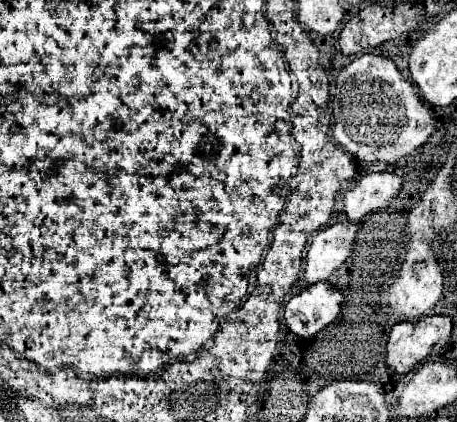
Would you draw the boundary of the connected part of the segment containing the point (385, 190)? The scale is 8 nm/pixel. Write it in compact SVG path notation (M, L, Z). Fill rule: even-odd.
M368 173L342 197L346 219L358 221L366 213L386 207L400 191L400 183L402 179L394 173Z

